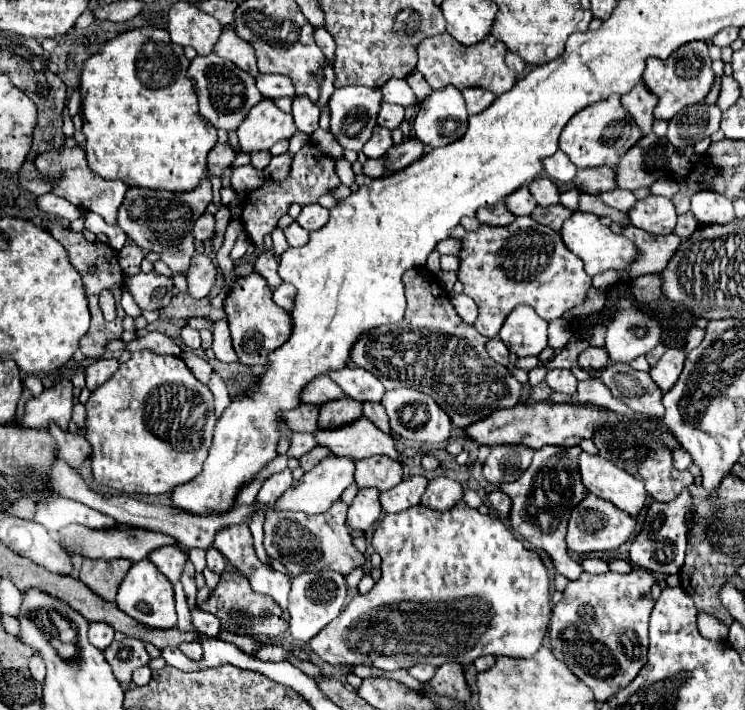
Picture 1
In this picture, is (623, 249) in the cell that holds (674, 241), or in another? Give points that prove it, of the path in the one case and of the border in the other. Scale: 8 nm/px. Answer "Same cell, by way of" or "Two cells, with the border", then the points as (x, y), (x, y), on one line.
Two cells, with the border (622, 234), (635, 244), (638, 251), (633, 264), (629, 265), (628, 268), (628, 274), (631, 279)

